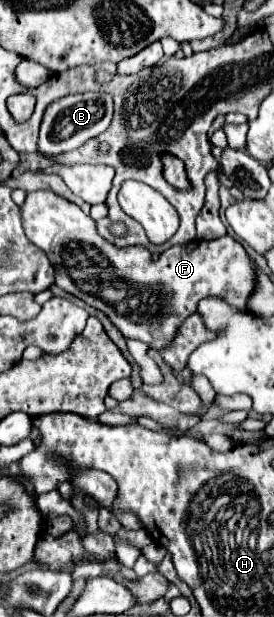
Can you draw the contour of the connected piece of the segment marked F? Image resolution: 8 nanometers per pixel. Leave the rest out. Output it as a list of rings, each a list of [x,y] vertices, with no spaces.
[[[29,192],[21,206],[21,216],[27,238],[35,246],[39,246],[53,264],[55,284],[65,292],[81,298],[85,304],[107,314],[107,318],[119,328],[119,332],[125,338],[143,340],[145,344],[149,344],[149,348],[155,350],[165,348],[173,340],[177,326],[197,310],[197,304],[203,298],[221,298],[233,308],[247,312],[247,302],[255,292],[257,268],[249,254],[243,250],[243,246],[235,242],[231,236],[223,236],[217,240],[193,240],[189,244],[171,246],[159,256],[157,262],[153,262],[151,252],[145,246],[117,248],[105,242],[97,234],[91,216],[83,214],[83,210],[77,204],[71,204],[69,200],[53,192]]]

